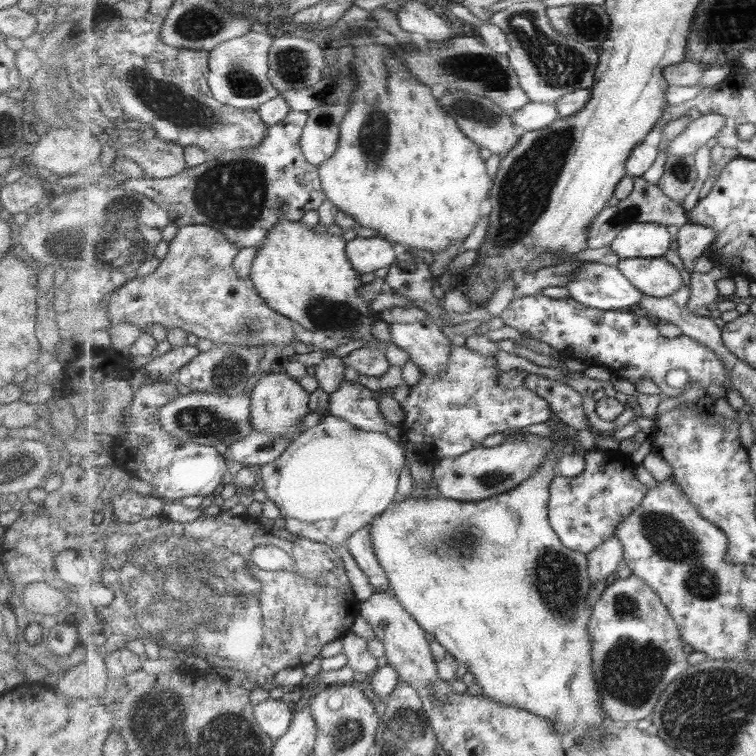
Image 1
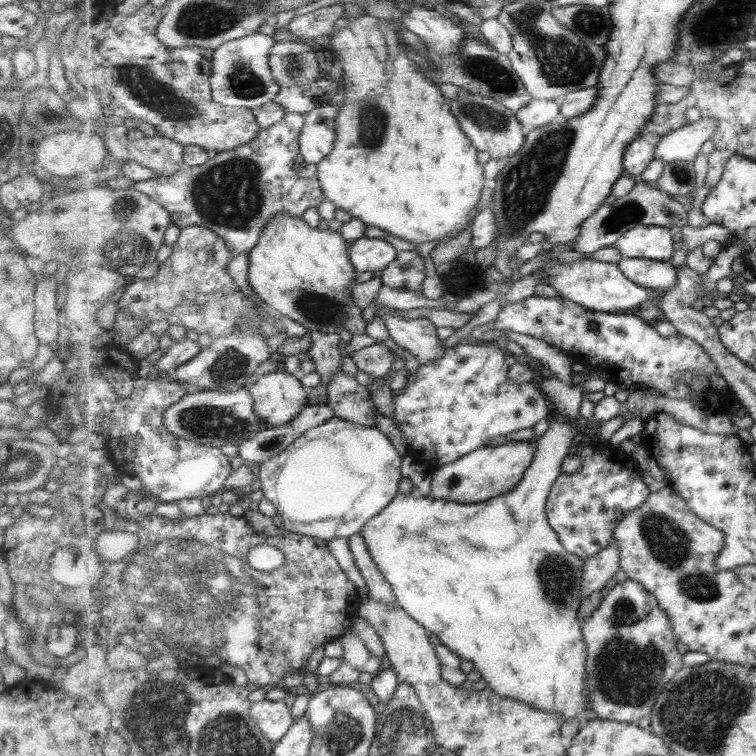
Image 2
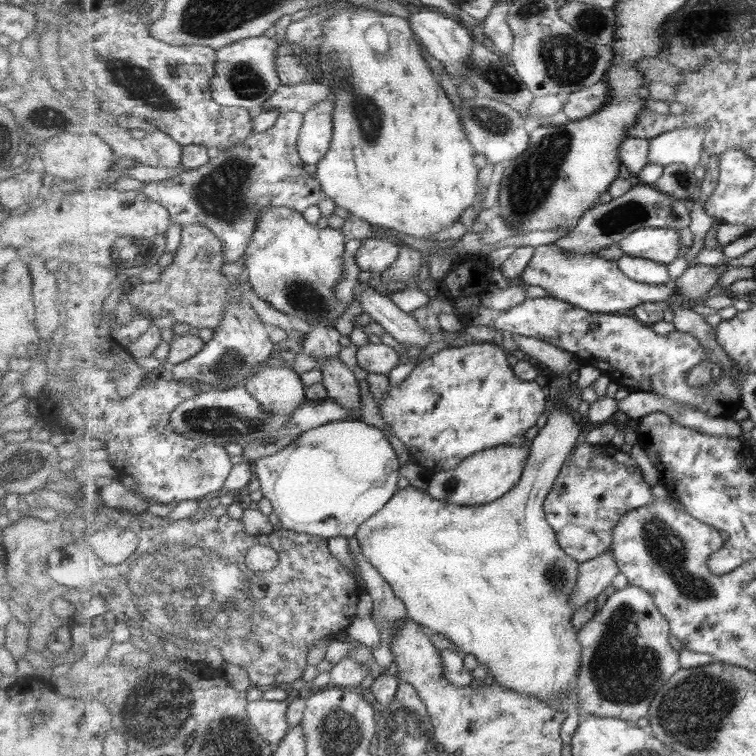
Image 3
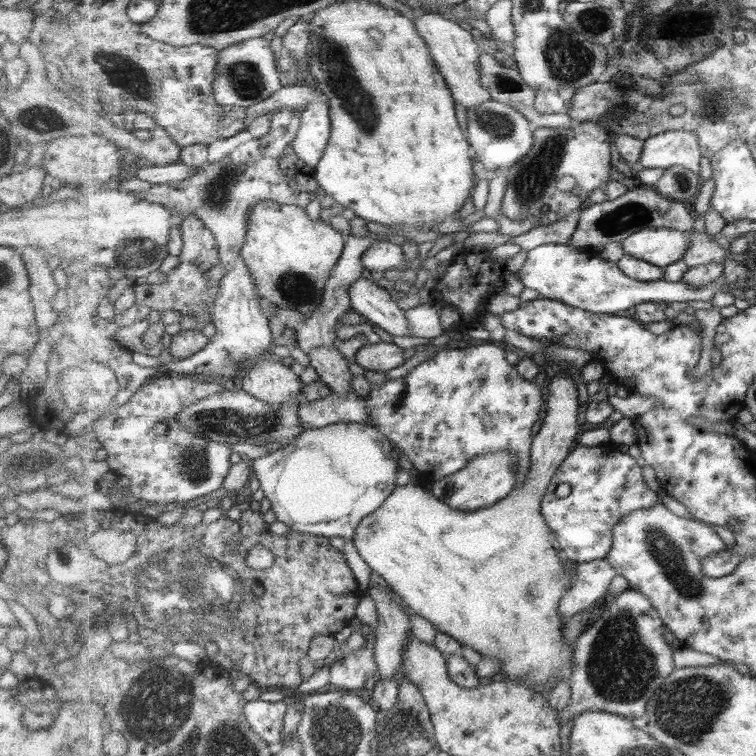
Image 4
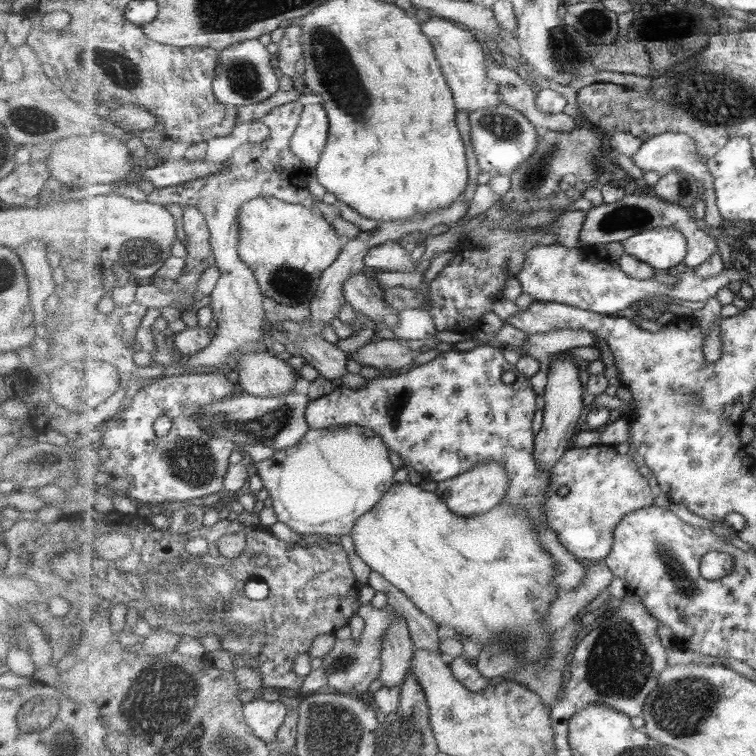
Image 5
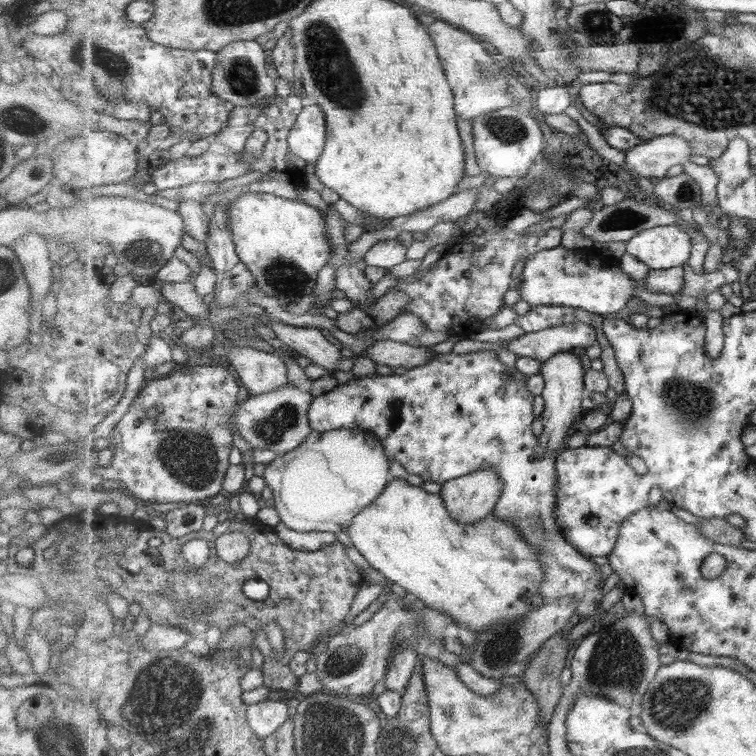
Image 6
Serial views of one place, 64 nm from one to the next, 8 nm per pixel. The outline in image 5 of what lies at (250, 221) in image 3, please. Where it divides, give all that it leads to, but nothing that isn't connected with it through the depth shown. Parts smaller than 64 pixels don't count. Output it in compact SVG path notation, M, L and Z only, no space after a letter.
M297 100L273 108L267 116L261 118L270 126L270 137L261 146L253 146L249 142L241 145L225 161L229 165L227 172L170 188L155 187L146 198L148 202L163 206L196 206L207 219L216 265L222 272L215 291L210 295L212 301L209 305L214 313L217 330L209 346L195 355L190 355L186 363L182 364L191 374L223 372L225 368L229 368L233 356L237 359L239 352L268 350L269 346L265 345L265 330L269 329L263 306L265 296L253 270L240 257L240 211L245 203L260 197L275 197L282 202L309 207L313 204L309 182L315 171L310 171L292 150L292 138L300 124L304 108L305 104Z

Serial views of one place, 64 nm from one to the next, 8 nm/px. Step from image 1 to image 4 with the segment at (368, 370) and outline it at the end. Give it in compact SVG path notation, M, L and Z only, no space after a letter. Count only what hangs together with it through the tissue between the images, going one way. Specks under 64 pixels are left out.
M392 342L365 343L356 353L356 362L367 370L387 372L391 368L403 366L410 352Z

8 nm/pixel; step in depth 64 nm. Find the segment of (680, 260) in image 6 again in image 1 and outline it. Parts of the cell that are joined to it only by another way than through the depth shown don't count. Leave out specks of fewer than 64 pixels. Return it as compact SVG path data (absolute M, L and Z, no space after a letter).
M637 222L627 226L610 248L625 258L659 258L665 256L673 240L667 226L653 222Z

